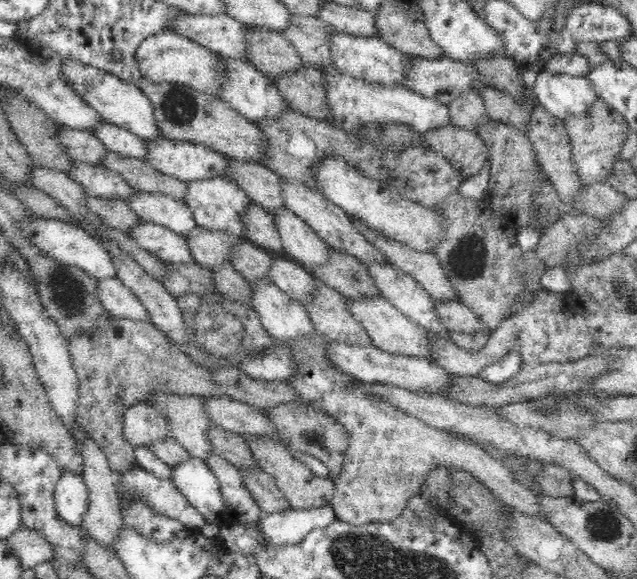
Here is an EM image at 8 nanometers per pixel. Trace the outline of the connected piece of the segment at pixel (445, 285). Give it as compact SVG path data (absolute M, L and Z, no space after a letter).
M354 220L357 231L373 243L385 255L393 268L412 276L433 297L436 302L459 301L457 291L451 285L451 279L445 275L436 253L419 252L410 246L405 246L396 240L389 240L372 228L365 228L360 220Z

